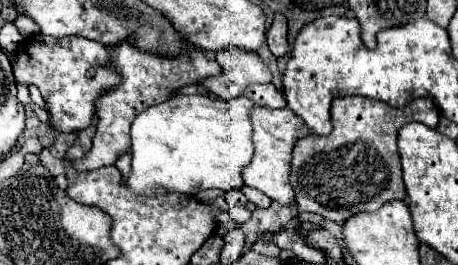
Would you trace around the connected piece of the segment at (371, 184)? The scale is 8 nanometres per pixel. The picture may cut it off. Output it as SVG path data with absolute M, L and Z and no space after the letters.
M363 96L335 98L331 106L333 132L329 136L309 134L293 150L291 186L301 212L315 212L333 222L345 222L357 212L375 212L385 202L405 200L403 172L399 170L397 132L409 122L435 128L439 108L431 98L417 98L403 108L387 106Z

